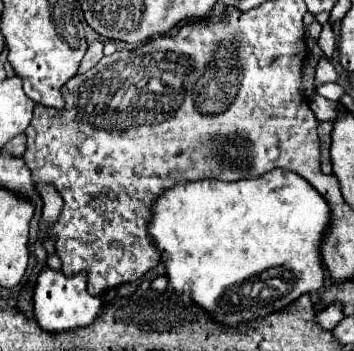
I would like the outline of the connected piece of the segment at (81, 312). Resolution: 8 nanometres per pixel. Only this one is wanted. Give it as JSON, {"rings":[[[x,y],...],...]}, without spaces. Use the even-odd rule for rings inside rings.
{"rings":[[[46,268],[38,276],[38,284],[34,290],[34,314],[36,314],[40,328],[46,332],[66,332],[66,330],[76,330],[76,328],[88,326],[100,314],[102,304],[104,302],[100,296],[88,294],[86,274],[76,274],[72,278],[66,278],[62,272]]]}

